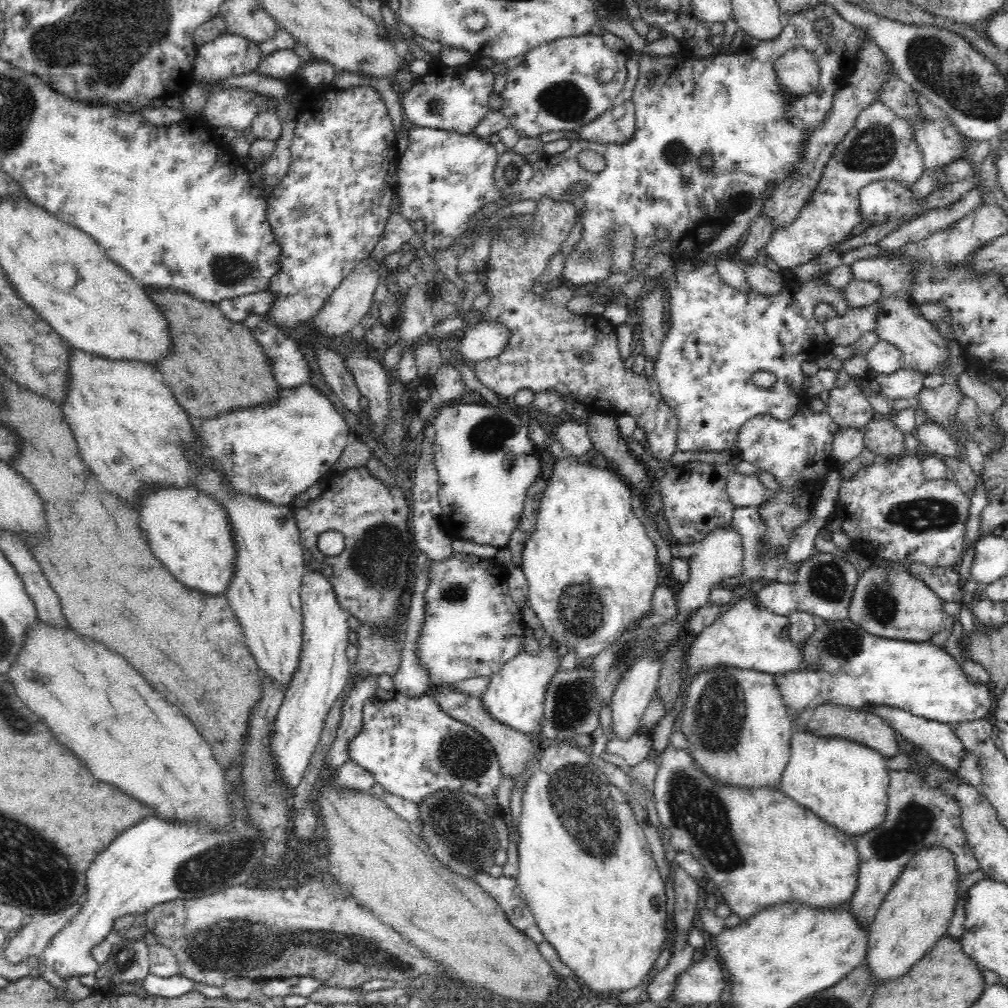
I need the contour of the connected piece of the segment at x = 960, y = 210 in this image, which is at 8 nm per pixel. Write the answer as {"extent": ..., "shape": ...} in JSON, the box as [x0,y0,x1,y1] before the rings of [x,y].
{"extent":[874,188,982,252],"shape":[[[974,188],[964,193],[960,200],[943,208],[936,208],[913,221],[897,227],[874,245],[880,251],[892,252],[910,243],[918,242],[940,228],[950,226],[954,220],[960,220],[972,212],[981,202],[982,192]]]}

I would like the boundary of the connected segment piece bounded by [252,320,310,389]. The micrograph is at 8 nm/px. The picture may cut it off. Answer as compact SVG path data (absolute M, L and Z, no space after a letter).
M262 320L252 330L254 340L264 349L270 361L270 373L281 389L290 389L308 382L310 368L295 338Z

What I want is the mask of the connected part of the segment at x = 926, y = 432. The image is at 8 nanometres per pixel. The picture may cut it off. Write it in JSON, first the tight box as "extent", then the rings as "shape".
{"extent":[918,421,966,462],"shape":[[[934,421],[918,426],[918,440],[924,444],[929,451],[941,456],[952,456],[960,461],[966,462],[966,451],[961,452],[956,440]]]}

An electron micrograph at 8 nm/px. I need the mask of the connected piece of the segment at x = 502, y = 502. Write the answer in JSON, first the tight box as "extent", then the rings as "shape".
{"extent":[431,402,540,549],"shape":[[[464,402],[442,407],[431,419],[435,428],[433,461],[439,474],[439,504],[442,527],[451,539],[461,538],[488,544],[501,549],[508,544],[512,532],[520,523],[527,492],[540,475],[540,460],[536,448],[528,438],[528,428],[518,420],[514,409],[506,402],[504,408]]]}

